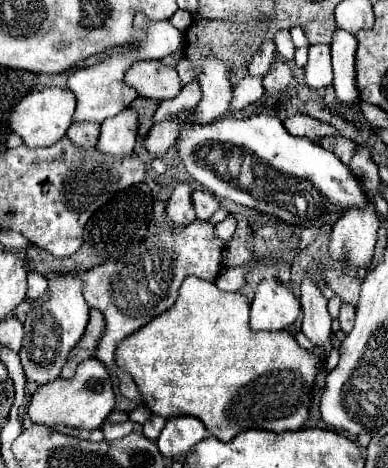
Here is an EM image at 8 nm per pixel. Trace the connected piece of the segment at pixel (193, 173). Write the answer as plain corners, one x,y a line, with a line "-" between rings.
179,112
175,116
179,122
177,150
189,176
219,198
227,198
265,214
273,214
293,226
331,226
341,216
343,208
361,206
367,200
361,182
337,156
333,156
333,152
321,148
317,142
291,136
285,130
283,122
275,116
257,114
241,120
225,116
209,124
201,124
191,114
193,112

